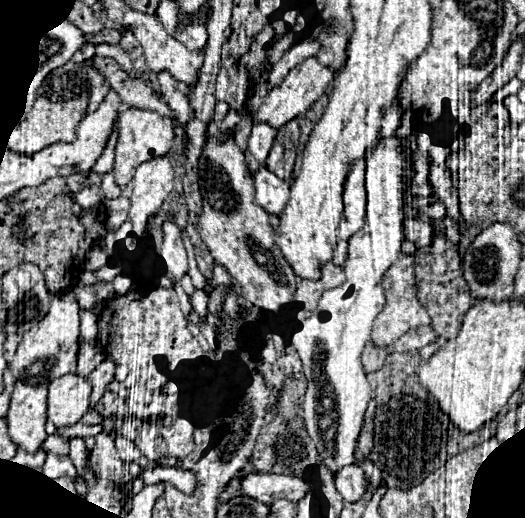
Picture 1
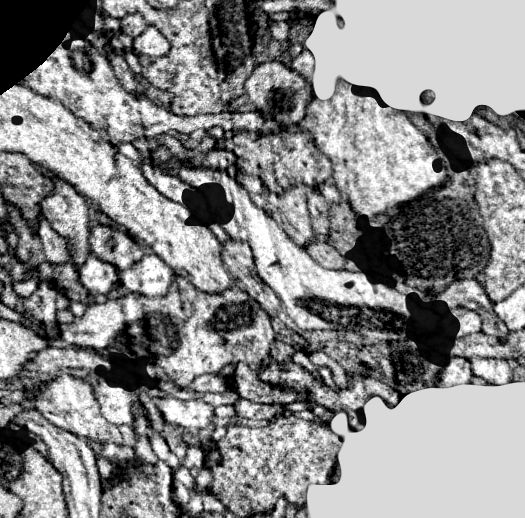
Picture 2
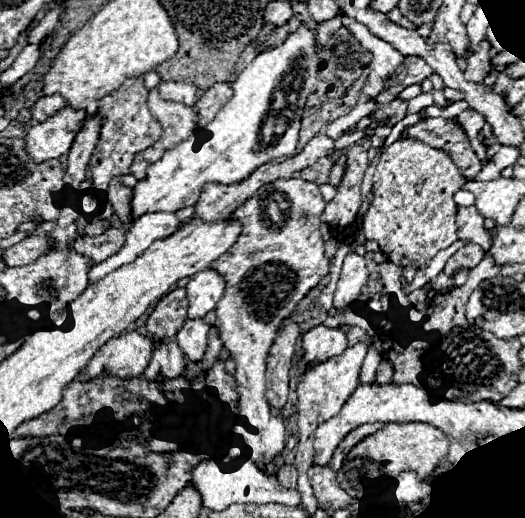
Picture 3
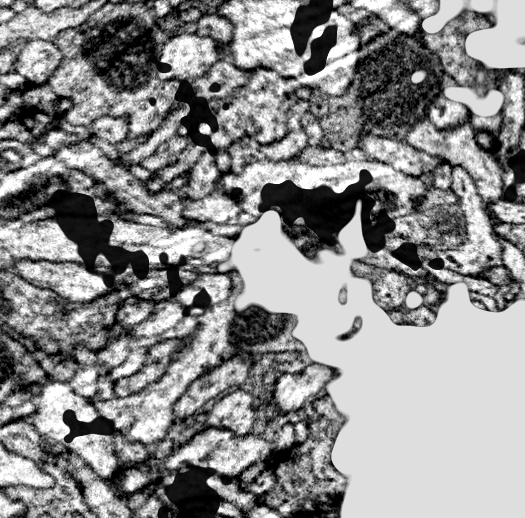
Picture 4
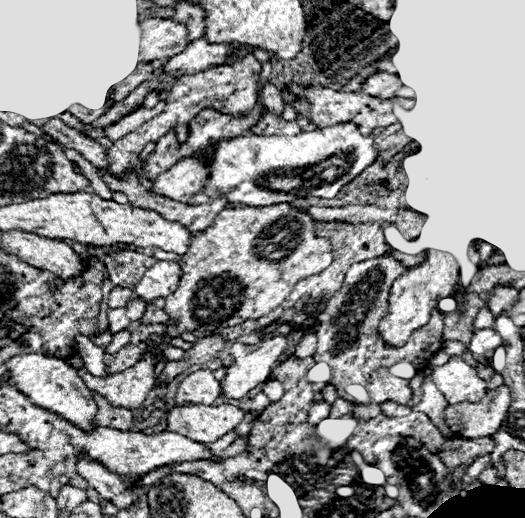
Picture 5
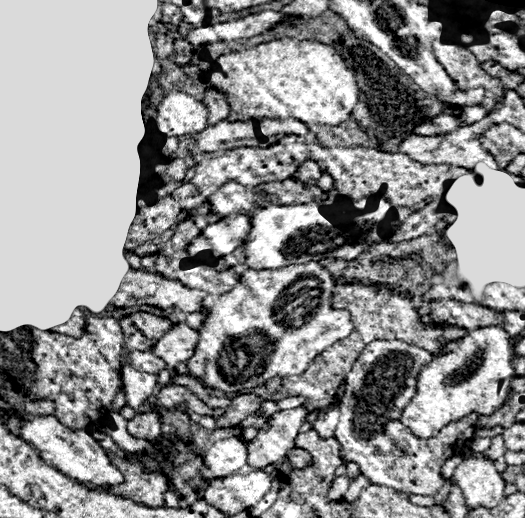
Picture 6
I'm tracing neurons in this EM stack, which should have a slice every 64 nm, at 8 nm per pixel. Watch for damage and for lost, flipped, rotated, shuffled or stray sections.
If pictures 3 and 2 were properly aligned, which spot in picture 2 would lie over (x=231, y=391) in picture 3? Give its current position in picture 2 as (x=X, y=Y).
(x=43, y=316)

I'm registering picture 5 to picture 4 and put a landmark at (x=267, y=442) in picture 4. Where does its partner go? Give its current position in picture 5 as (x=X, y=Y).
(x=241, y=407)

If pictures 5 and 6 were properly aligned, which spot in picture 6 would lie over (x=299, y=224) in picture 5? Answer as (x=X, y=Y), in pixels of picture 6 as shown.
(x=315, y=288)

